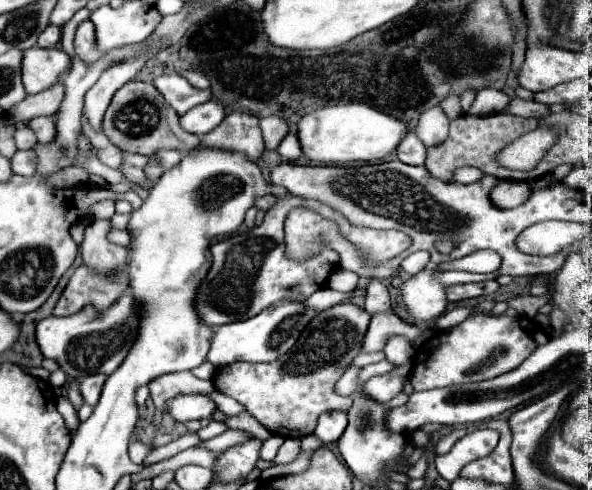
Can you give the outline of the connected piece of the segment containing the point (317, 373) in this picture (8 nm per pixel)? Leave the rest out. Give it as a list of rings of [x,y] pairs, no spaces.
[[[348,302],[328,308],[306,326],[290,352],[266,364],[234,362],[216,368],[212,378],[214,386],[222,394],[238,400],[272,434],[280,434],[282,438],[312,434],[322,412],[346,412],[350,408],[350,398],[338,396],[334,392],[334,384],[344,374],[350,360],[360,352],[362,336],[366,334],[368,324],[368,312],[356,304]]]

